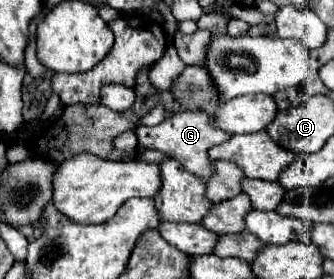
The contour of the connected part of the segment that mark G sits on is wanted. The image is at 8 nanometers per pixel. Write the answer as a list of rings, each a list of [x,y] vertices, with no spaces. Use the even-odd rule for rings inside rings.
[[[181,111],[181,113],[175,113],[167,119],[163,119],[155,127],[139,125],[137,127],[137,139],[139,139],[139,145],[143,145],[145,149],[163,151],[169,157],[177,159],[187,171],[199,175],[201,179],[209,179],[215,173],[215,167],[213,167],[207,151],[211,147],[221,145],[227,139],[231,139],[231,133],[215,127],[215,119],[211,119],[211,115],[207,115],[207,111]]]

